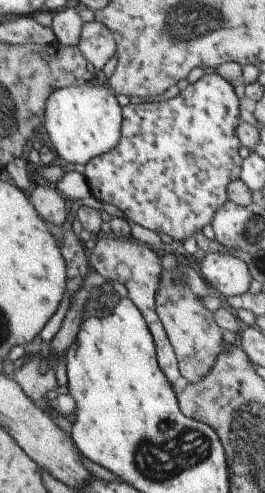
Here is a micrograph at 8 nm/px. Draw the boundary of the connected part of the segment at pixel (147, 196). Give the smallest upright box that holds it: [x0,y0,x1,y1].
[84,72,244,245]

